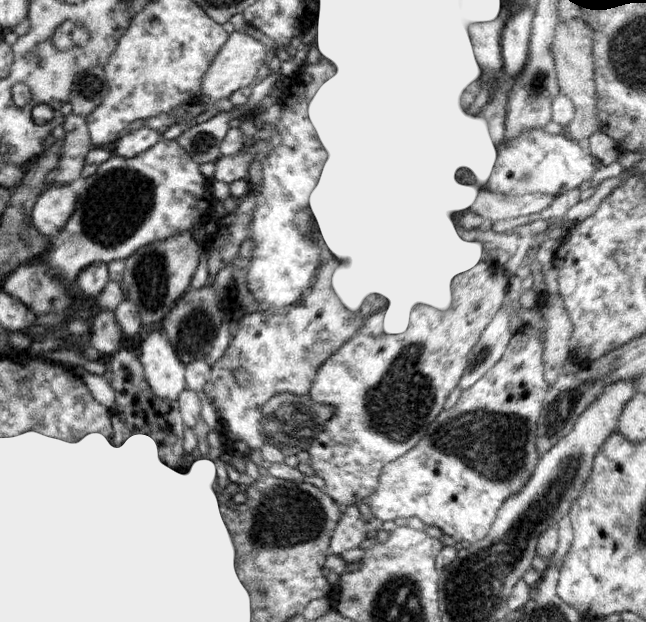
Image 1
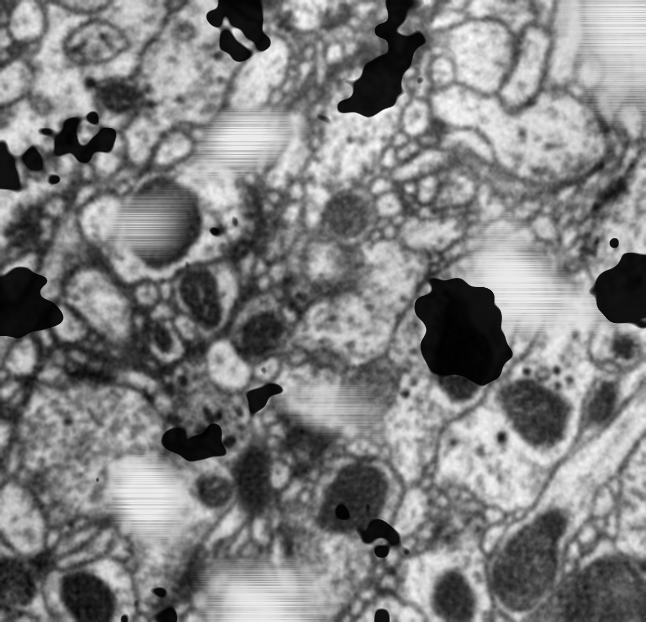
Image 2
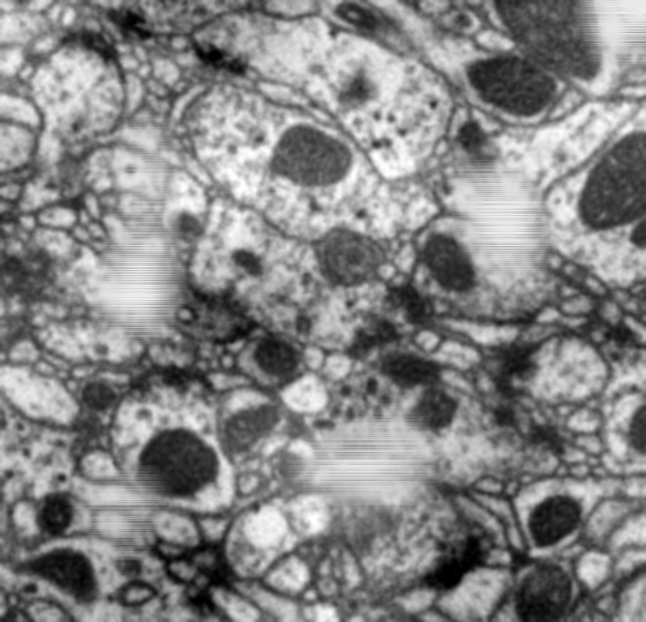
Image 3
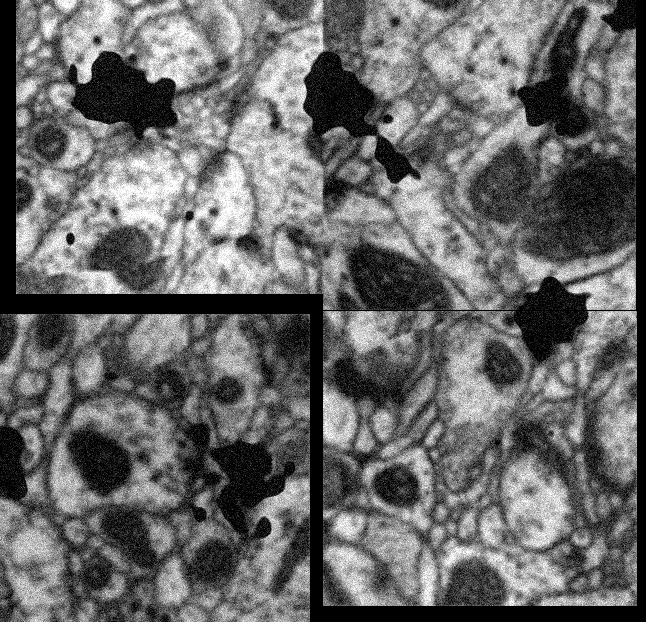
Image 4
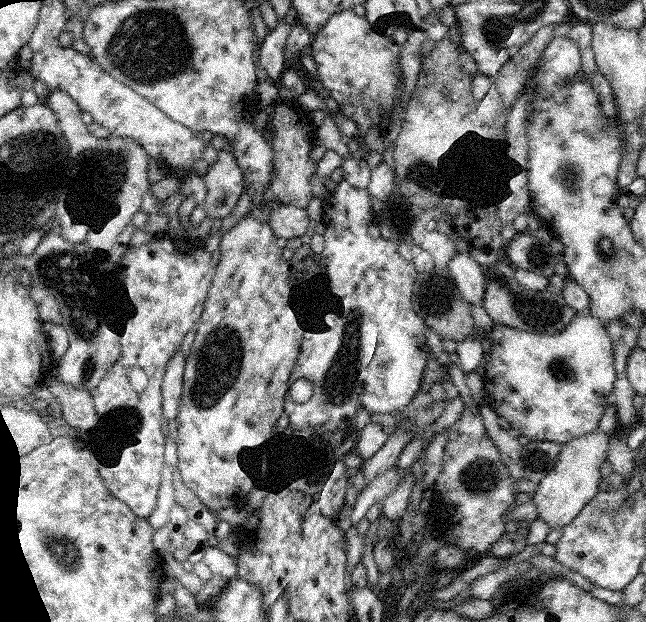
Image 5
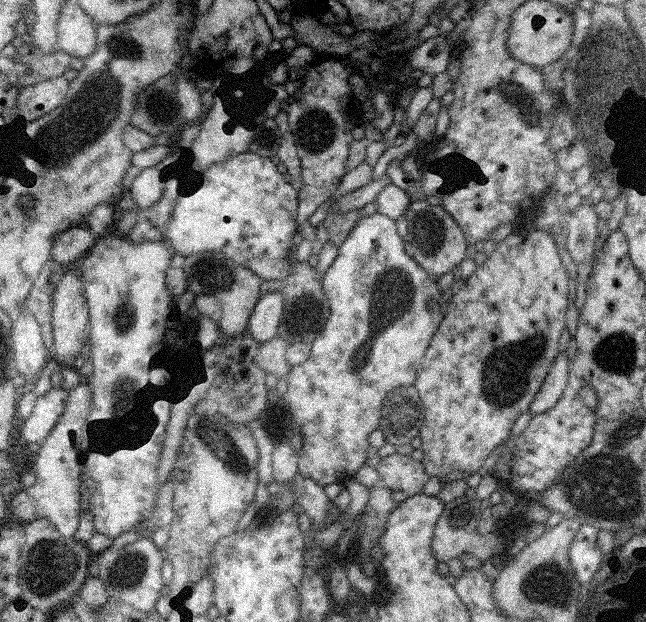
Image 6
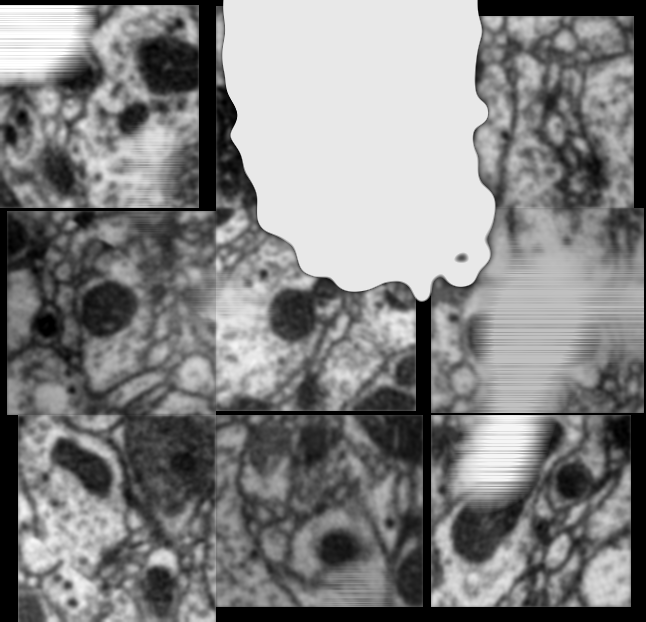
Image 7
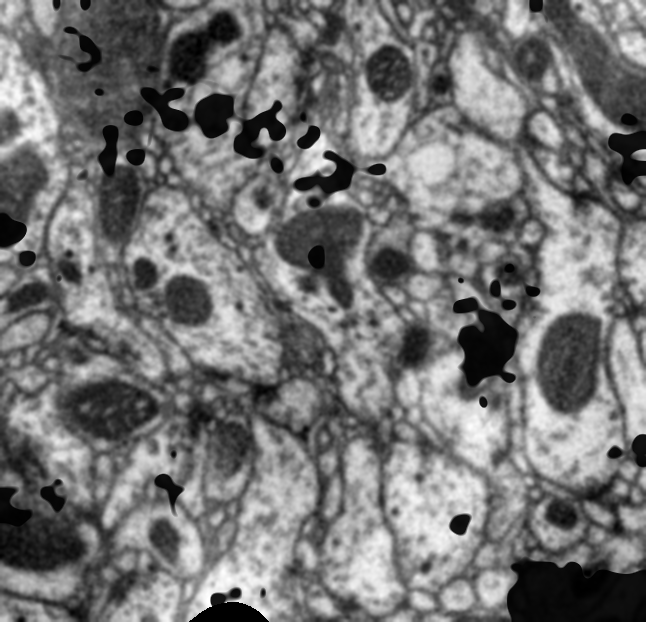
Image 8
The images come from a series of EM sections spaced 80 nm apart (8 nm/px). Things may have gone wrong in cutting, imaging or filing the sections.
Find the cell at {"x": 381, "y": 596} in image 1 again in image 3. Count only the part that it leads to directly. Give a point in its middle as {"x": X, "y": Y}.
{"x": 527, "y": 159}

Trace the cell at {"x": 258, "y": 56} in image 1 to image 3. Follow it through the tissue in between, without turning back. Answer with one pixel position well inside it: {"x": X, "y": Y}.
{"x": 43, "y": 397}

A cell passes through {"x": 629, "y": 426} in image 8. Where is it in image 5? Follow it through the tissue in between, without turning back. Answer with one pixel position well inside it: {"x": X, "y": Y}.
{"x": 626, "y": 56}

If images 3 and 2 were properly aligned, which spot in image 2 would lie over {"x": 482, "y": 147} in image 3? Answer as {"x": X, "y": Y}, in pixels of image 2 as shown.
{"x": 466, "y": 539}

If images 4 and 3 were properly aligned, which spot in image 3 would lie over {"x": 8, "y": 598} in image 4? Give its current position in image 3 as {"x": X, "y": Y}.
{"x": 314, "y": 549}

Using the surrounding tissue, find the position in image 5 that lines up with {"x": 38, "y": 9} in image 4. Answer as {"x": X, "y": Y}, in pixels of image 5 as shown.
{"x": 371, "y": 574}

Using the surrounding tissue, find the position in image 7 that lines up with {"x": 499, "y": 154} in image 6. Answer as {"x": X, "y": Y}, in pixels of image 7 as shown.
{"x": 66, "y": 513}

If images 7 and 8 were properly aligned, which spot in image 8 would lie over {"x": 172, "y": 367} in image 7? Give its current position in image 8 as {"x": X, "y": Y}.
{"x": 333, "y": 141}

